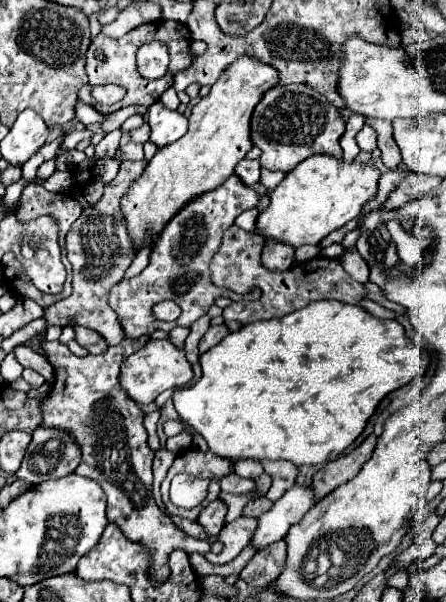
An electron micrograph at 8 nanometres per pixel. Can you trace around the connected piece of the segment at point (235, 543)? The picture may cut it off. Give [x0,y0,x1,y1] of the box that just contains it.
[205,517,257,563]

